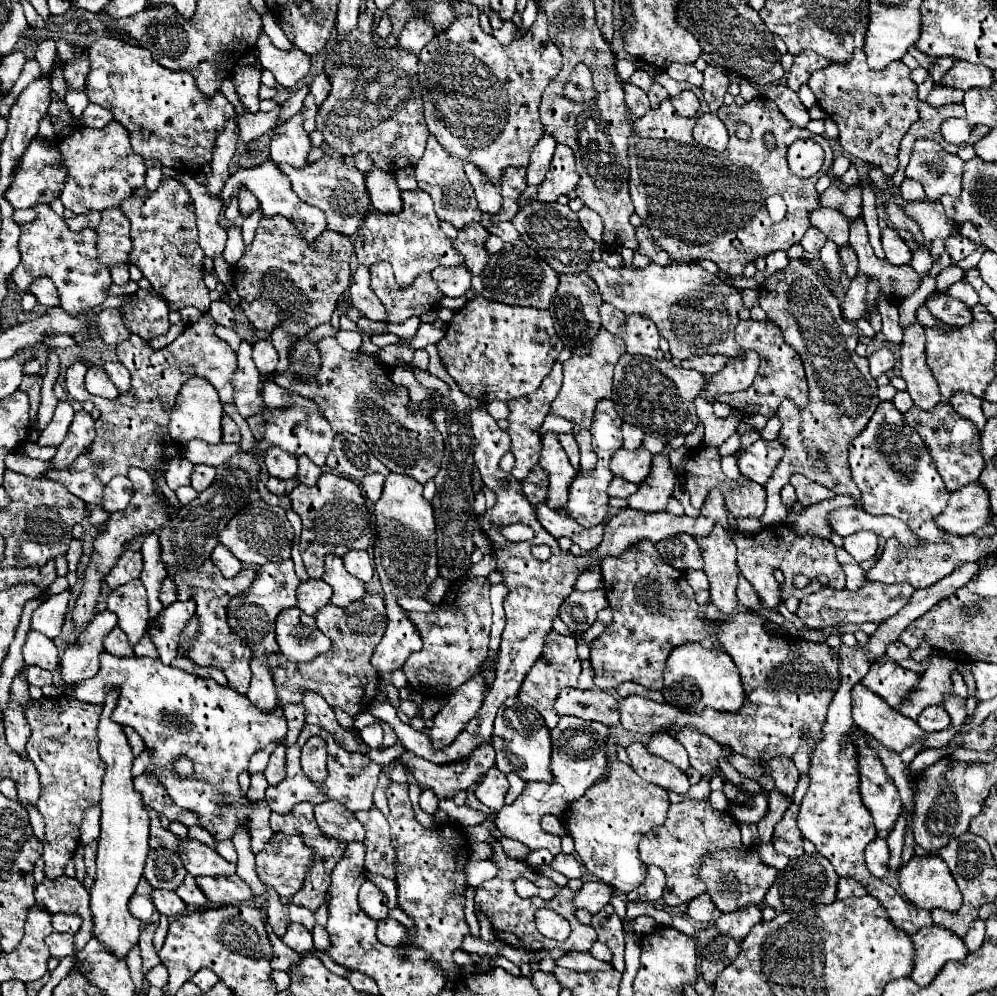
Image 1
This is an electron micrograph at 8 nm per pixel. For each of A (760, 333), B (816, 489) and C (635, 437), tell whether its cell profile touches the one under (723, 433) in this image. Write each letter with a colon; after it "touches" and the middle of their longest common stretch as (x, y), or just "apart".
A: touches (737, 412)
B: apart
C: apart

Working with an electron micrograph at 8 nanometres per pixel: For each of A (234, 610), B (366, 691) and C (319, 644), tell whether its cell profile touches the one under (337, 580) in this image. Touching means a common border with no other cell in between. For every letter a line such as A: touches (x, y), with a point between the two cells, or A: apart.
A: apart
B: touches (348, 604)
C: apart

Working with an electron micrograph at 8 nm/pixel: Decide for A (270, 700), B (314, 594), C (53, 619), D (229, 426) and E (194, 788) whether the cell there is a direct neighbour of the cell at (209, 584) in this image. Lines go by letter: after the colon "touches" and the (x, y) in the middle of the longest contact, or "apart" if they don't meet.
A: touches (251, 674)
B: apart
C: apart
D: apart
E: touches (236, 690)

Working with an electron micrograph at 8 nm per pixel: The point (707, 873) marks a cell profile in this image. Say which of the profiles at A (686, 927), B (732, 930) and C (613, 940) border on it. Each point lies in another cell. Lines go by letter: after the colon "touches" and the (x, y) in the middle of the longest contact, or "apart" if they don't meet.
A: apart
B: touches (743, 909)
C: apart

